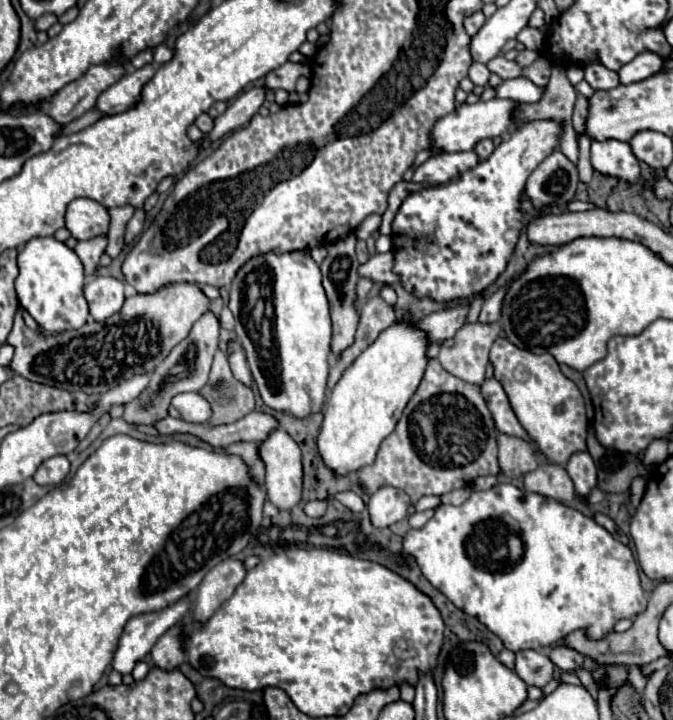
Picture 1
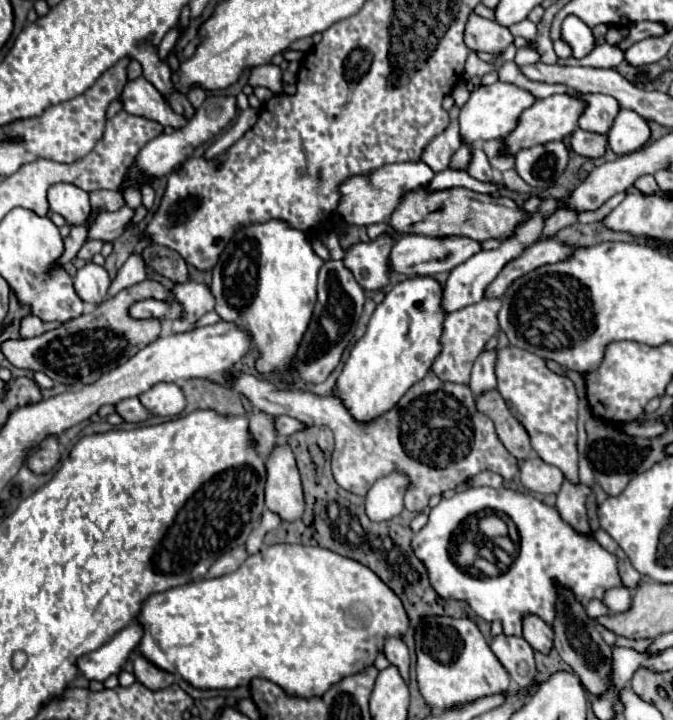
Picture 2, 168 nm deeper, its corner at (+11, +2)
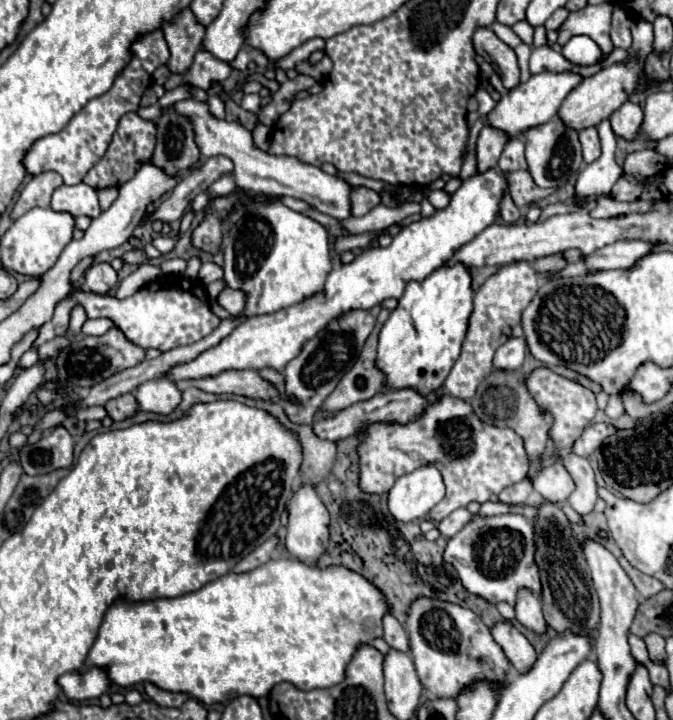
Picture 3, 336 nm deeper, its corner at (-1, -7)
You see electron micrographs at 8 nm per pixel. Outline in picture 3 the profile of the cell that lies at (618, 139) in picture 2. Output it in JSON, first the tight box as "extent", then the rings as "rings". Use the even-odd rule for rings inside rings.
{"extent":[608,102,644,140],"rings":[[[624,102],[618,110],[614,110],[610,114],[608,120],[610,120],[610,126],[616,136],[632,140],[636,136],[636,132],[640,130],[640,116],[644,116],[644,114],[638,104]]]}

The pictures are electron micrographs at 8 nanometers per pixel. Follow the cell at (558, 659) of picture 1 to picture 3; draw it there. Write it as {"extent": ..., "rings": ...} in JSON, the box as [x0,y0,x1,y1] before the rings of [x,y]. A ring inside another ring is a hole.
{"extent":[514,588,546,632],"rings":[[[528,588],[518,590],[514,612],[516,612],[516,620],[522,626],[526,626],[534,632],[544,632],[546,630],[546,620],[542,616],[540,598],[532,590],[528,590]]]}

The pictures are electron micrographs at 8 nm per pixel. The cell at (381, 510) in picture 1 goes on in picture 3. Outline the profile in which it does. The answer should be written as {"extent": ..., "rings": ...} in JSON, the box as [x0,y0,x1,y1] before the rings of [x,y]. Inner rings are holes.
{"extent":[388,466,446,522],"rings":[[[420,466],[396,480],[388,496],[388,508],[400,522],[424,518],[446,494],[442,474],[436,466]]]}

